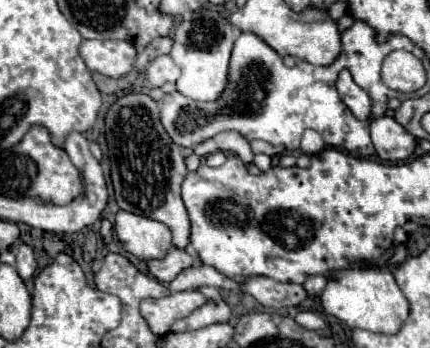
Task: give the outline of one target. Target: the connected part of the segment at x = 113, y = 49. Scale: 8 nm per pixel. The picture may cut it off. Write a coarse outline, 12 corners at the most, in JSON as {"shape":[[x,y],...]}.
{"shape":[[81,41],[89,71],[123,77],[137,51],[129,41]]}

